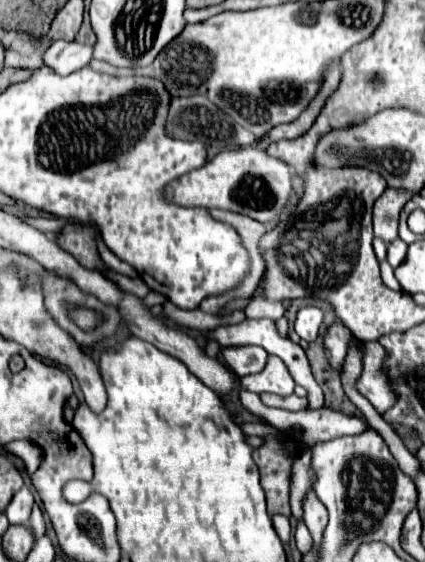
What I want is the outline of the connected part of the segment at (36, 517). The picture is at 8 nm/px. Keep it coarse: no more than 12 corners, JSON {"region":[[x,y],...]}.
{"region":[[37,504],[33,506],[29,524],[35,538],[45,534],[45,518]]}

